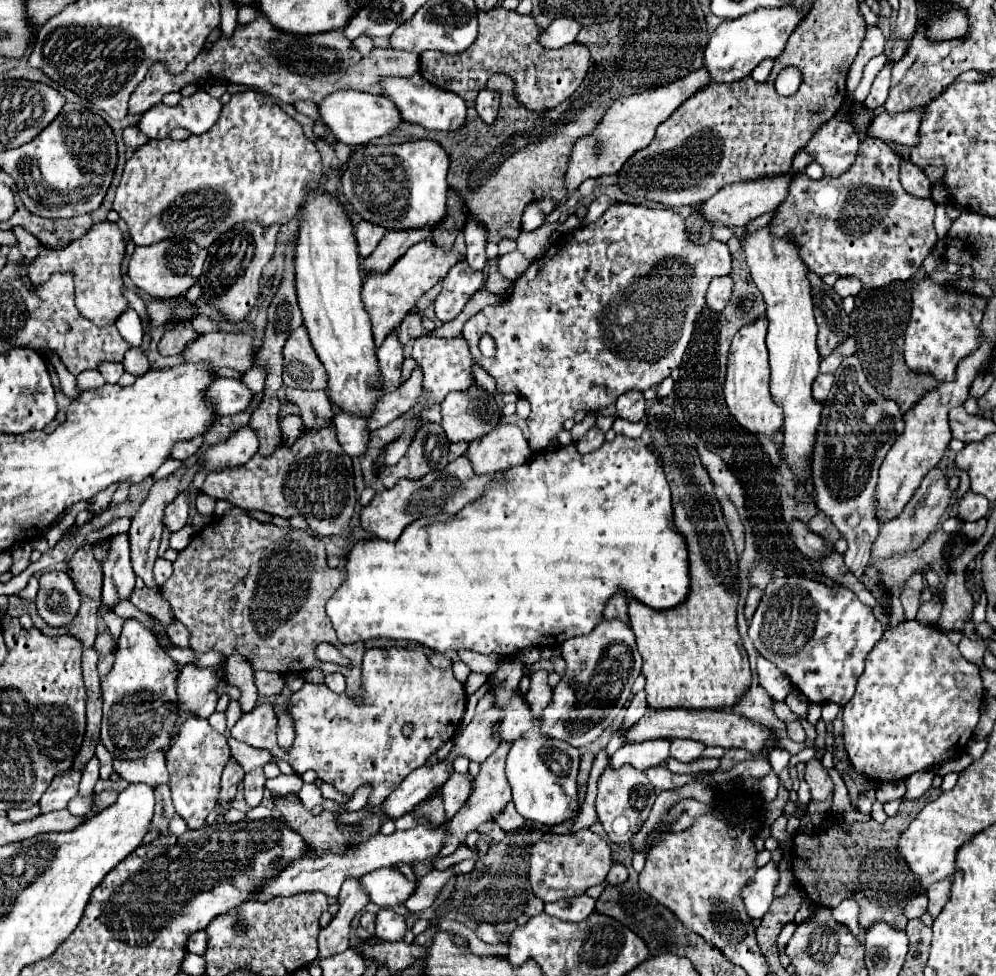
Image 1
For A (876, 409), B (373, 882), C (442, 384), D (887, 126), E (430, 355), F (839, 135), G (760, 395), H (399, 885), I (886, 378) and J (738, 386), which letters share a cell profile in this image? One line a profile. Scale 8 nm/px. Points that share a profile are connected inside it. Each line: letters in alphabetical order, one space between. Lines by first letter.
A
B H
C E
D
F
G J
I

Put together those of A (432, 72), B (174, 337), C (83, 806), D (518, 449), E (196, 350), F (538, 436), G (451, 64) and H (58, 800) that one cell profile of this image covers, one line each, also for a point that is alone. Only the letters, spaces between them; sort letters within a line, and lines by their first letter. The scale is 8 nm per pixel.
A G
B
C
D
E
F
H

